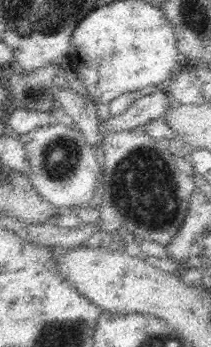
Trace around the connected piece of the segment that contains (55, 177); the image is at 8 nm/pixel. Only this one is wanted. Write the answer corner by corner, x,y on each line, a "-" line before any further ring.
62,124
46,126
44,129
20,135
18,140
27,150
32,167
31,179
41,198
57,207
91,207
91,200
95,199
95,194
99,194
98,163
102,160
102,151
85,142
85,137
77,128

